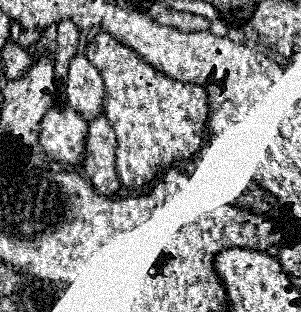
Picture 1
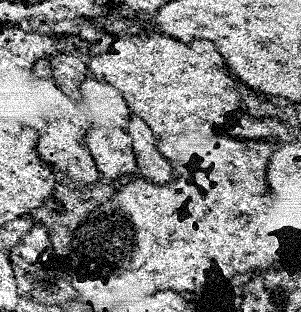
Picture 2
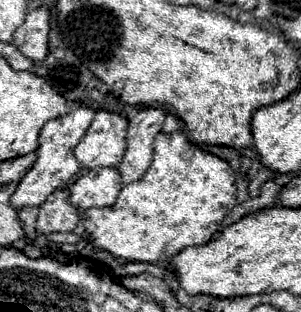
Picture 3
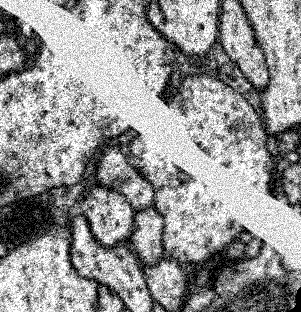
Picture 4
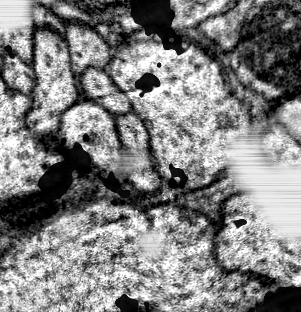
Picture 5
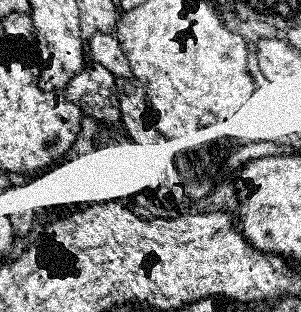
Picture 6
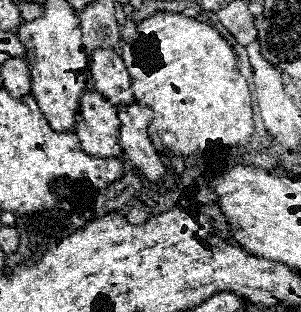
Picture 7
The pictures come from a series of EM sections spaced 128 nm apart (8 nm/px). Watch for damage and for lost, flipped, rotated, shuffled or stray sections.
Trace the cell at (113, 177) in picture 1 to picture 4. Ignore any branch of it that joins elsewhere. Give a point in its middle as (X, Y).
(112, 172)

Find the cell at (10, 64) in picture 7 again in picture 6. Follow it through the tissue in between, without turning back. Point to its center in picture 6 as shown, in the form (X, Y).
(18, 28)

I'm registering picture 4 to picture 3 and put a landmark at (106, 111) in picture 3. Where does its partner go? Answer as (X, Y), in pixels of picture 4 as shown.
(82, 192)

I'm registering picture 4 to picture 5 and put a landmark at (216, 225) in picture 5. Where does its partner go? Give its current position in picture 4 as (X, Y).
(164, 52)

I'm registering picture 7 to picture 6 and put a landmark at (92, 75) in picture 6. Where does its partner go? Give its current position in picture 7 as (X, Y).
(101, 120)

